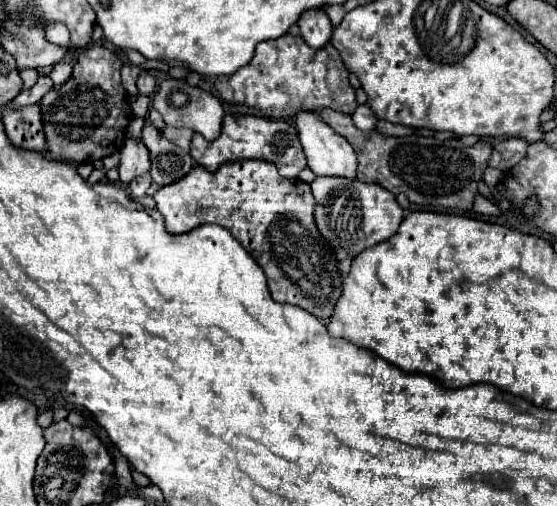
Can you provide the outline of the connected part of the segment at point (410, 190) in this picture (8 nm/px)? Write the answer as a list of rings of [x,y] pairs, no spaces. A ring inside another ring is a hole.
[[[315,109],[335,133],[345,137],[359,159],[357,167],[357,179],[363,183],[377,183],[383,189],[389,189],[393,195],[399,195],[401,191],[407,195],[407,199],[413,205],[435,209],[435,207],[445,207],[445,209],[463,209],[469,211],[471,207],[467,205],[467,197],[477,193],[477,185],[481,181],[483,169],[487,167],[487,159],[491,155],[491,145],[489,143],[475,143],[473,147],[463,147],[457,139],[451,141],[439,141],[433,137],[423,137],[423,135],[407,135],[407,137],[385,137],[377,131],[363,133],[359,131],[351,115],[337,113],[333,109]]]

